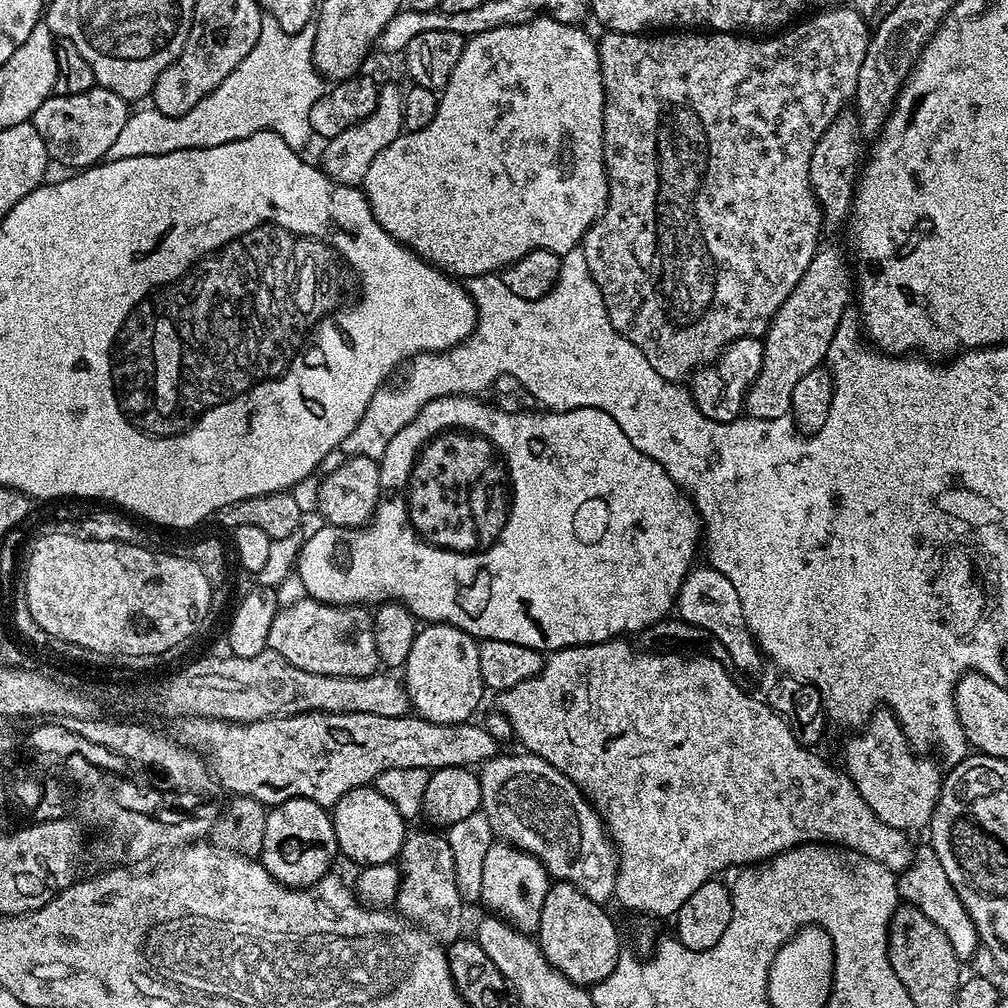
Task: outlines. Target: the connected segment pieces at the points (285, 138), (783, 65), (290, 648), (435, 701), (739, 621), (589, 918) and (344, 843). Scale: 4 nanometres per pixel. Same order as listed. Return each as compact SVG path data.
M265 14L254 50L242 58L240 65L213 92L181 116L167 116L151 106L145 106L141 112L133 111L114 137L107 159L161 156L178 150L222 146L255 132L273 132L286 146L304 150L308 139L314 136L310 110L326 90L324 77L312 64L315 33L312 26L300 32L287 32L274 17Z
M833 6L827 10L817 11L804 19L801 19L795 26L789 27L779 34L769 35L767 38L749 38L744 34L707 32L704 30L676 30L671 34L605 31L604 37L599 37L596 49L600 55L600 69L604 83L604 165L608 171L608 201L604 203L604 210L598 219L586 230L582 247L586 254L586 266L590 266L594 282L598 286L598 290L602 290L602 302L606 306L606 314L610 318L614 330L618 330L627 340L634 342L634 346L638 346L638 350L642 350L642 354L646 354L646 362L650 362L650 366L654 366L654 370L658 370L658 374L662 374L662 378L667 380L680 382L683 381L683 376L684 379L691 377L698 366L707 366L713 363L728 345L733 344L736 340L741 340L743 336L763 337L764 333L768 331L774 314L786 302L788 295L800 285L800 279L808 271L817 254L816 239L819 238L820 232L822 233L822 217L820 204L816 201L816 196L810 186L810 154L814 154L814 146L822 138L826 126L830 126L830 122L838 113L845 111L847 104L844 103L847 100L849 103L855 97L858 70L862 70L862 58L866 58L866 50L868 49L870 24L864 15L851 6L845 6L845 8Z
M311 598L283 605L270 625L267 647L310 674L370 676L381 667L374 646L372 612L364 606L322 604Z
M428 624L417 631L414 646L410 646L410 658L406 658L402 669L402 683L408 691L408 702L411 711L423 720L438 722L439 724L463 724L471 721L480 704L480 699L486 695L482 682L482 670L478 670L477 637L469 632L463 632L453 624Z
M711 566L689 568L676 595L675 607L678 609L679 619L700 626L711 639L716 639L728 651L733 664L731 667L737 673L759 670L760 660L762 661L760 647L756 645L752 631L746 626L746 614L742 614L742 602L738 599L738 590L734 590L726 574Z
M556 882L549 887L546 902L542 902L542 918L538 943L544 957L570 982L591 986L602 982L618 966L622 954L620 932L612 921L609 909L594 902L576 884Z
M375 787L355 788L342 794L340 801L332 805L330 815L336 846L341 857L345 856L346 859L353 860L356 866L390 864L397 859L406 835L406 821L402 818L402 814L398 814L398 810L394 810L394 802L390 802L390 798L382 798L382 794L378 794Z

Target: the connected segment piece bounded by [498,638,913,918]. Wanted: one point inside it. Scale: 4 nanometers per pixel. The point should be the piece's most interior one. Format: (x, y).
(691, 775)

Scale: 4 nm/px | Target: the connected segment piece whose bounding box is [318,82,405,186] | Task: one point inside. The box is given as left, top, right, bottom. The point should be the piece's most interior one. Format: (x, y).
(345, 159)

